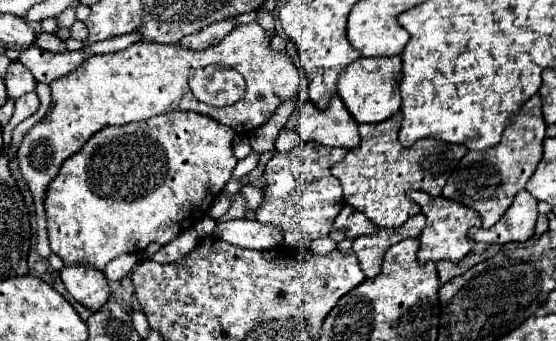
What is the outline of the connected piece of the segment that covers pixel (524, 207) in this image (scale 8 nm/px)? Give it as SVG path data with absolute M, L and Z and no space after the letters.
M520 191L514 197L512 207L508 207L504 217L494 227L490 227L490 229L472 227L468 231L468 237L472 241L498 243L498 245L510 243L510 241L524 243L534 233L534 223L536 223L536 217L538 217L536 203L538 201L528 191Z

